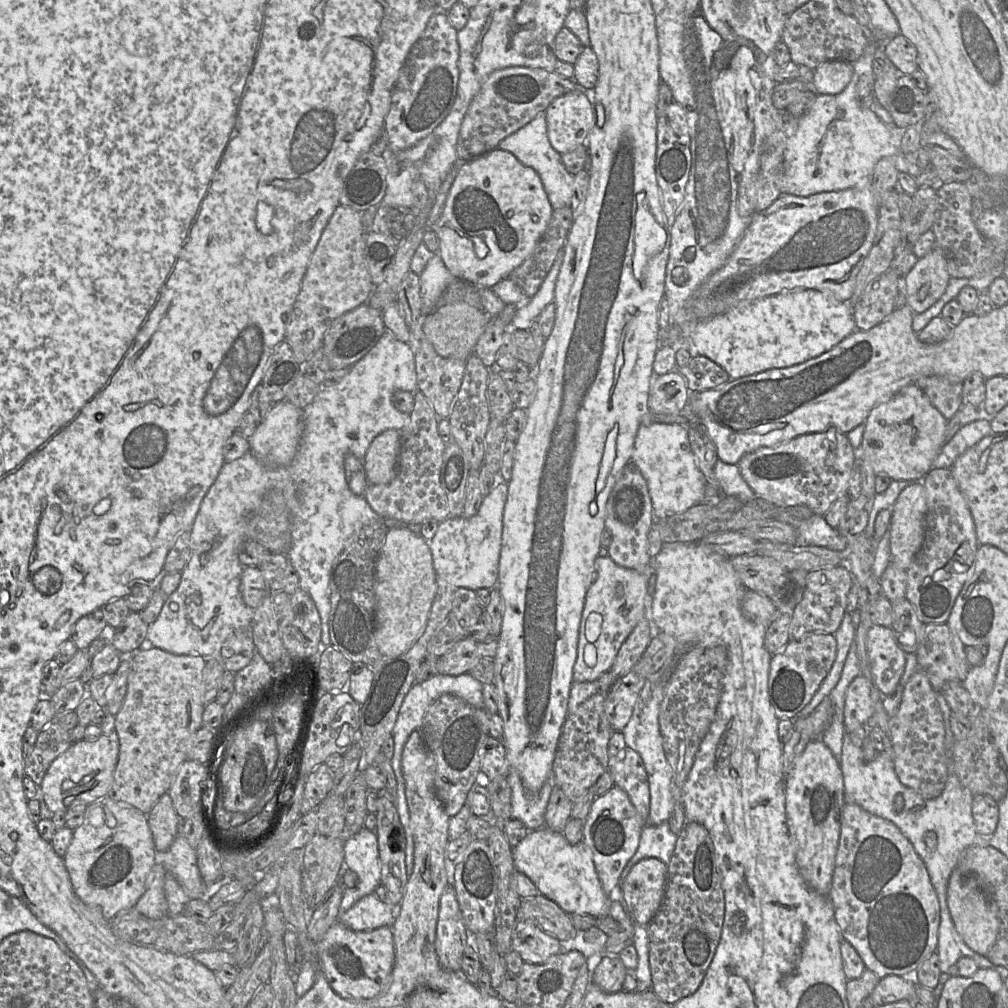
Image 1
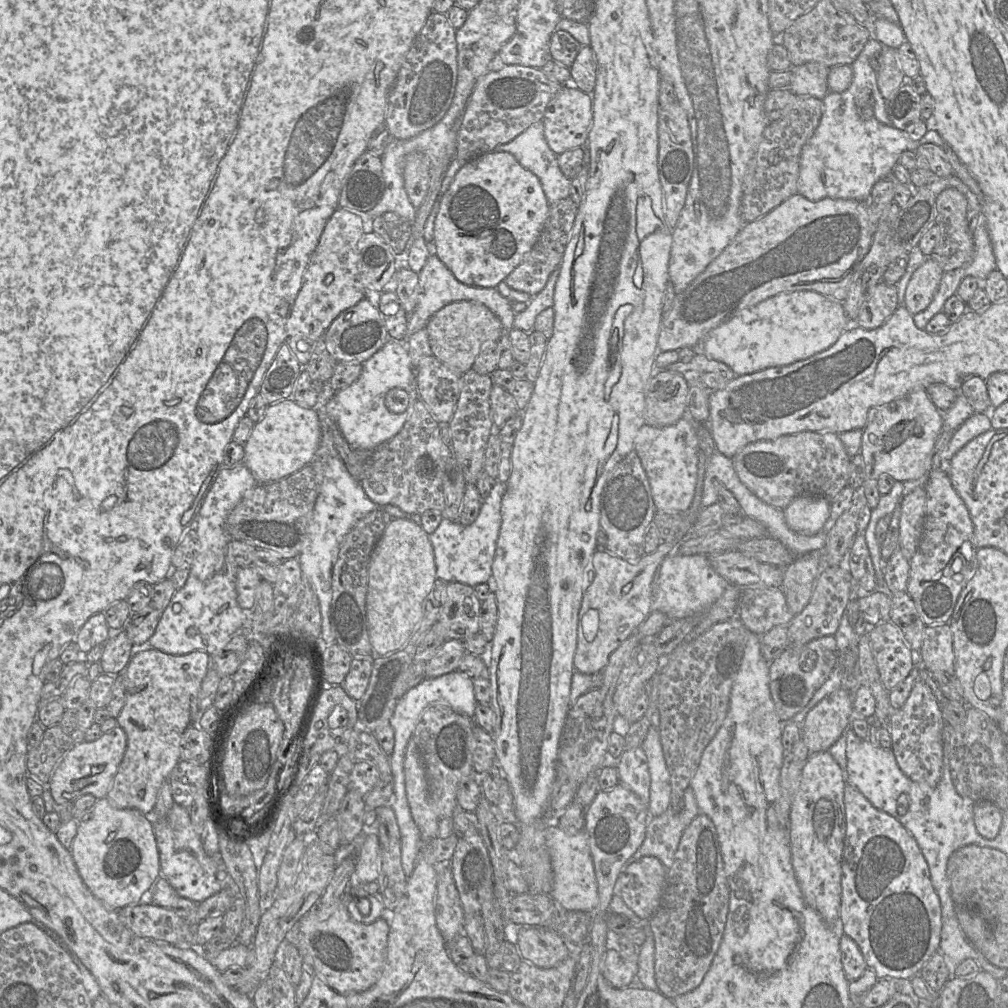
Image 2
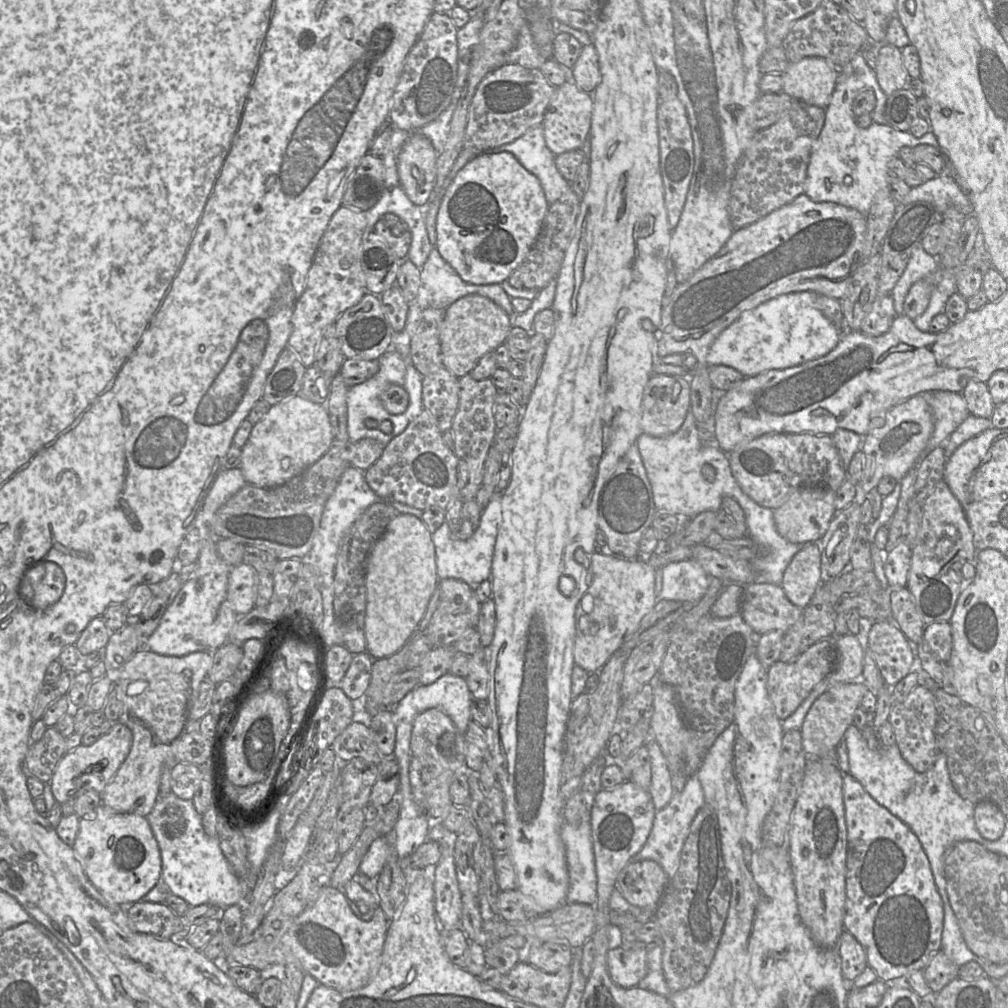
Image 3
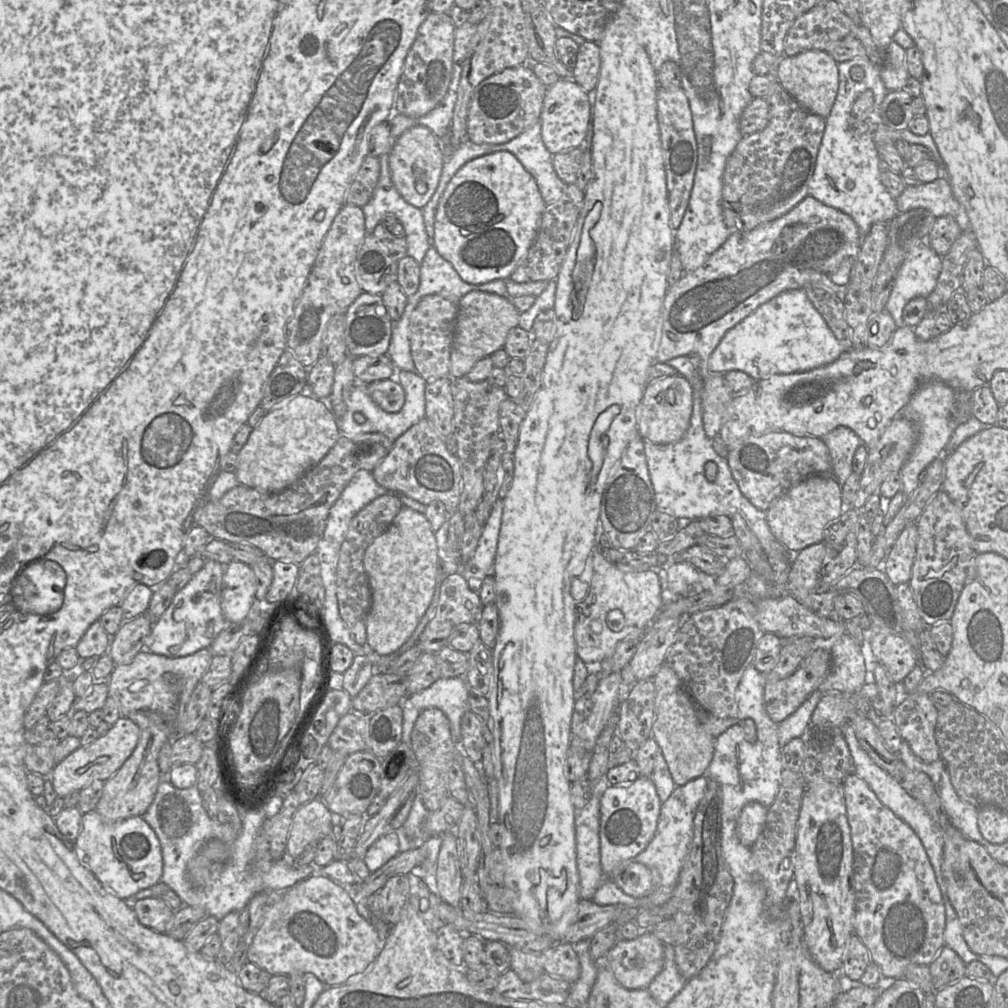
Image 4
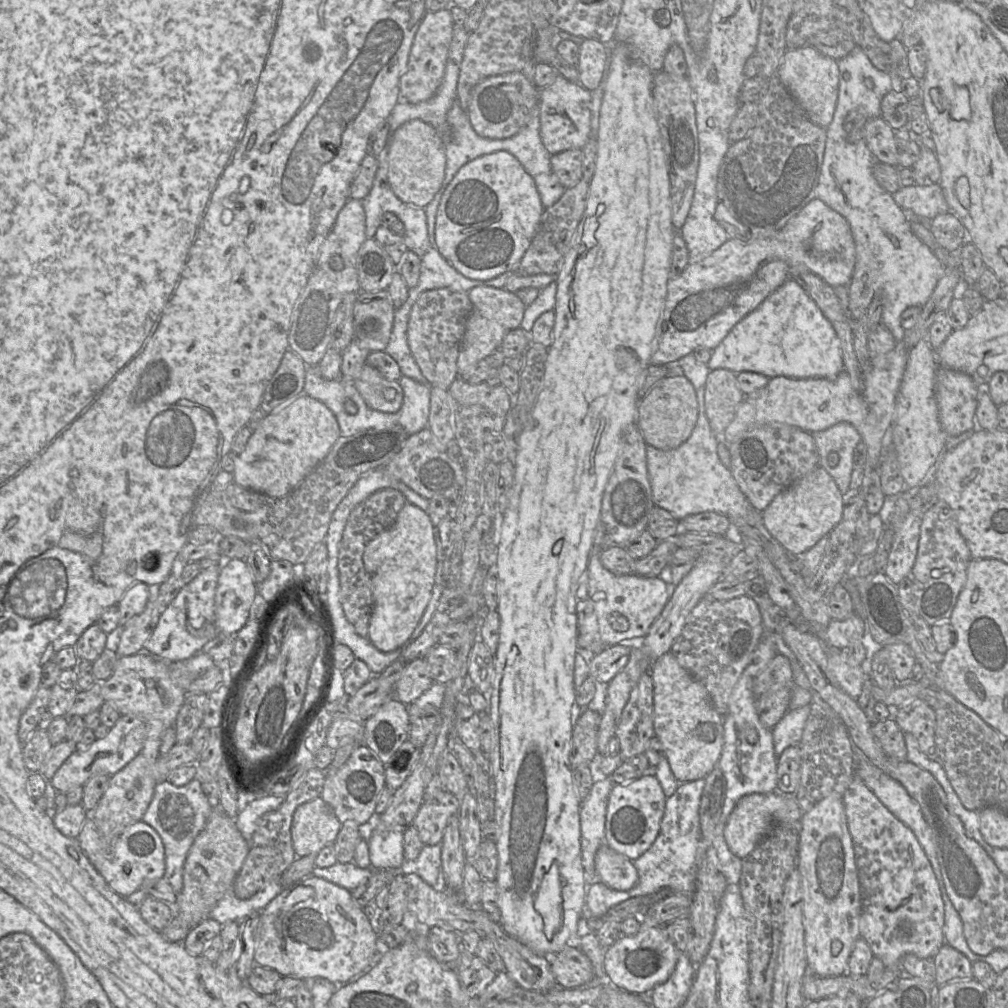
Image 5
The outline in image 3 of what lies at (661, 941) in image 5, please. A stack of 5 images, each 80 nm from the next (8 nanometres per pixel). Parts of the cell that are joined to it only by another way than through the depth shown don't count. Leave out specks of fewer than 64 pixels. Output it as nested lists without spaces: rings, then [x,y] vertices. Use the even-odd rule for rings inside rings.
[[[636,941],[631,949],[614,944],[607,953],[611,980],[619,987],[636,987],[647,973],[647,947]]]

